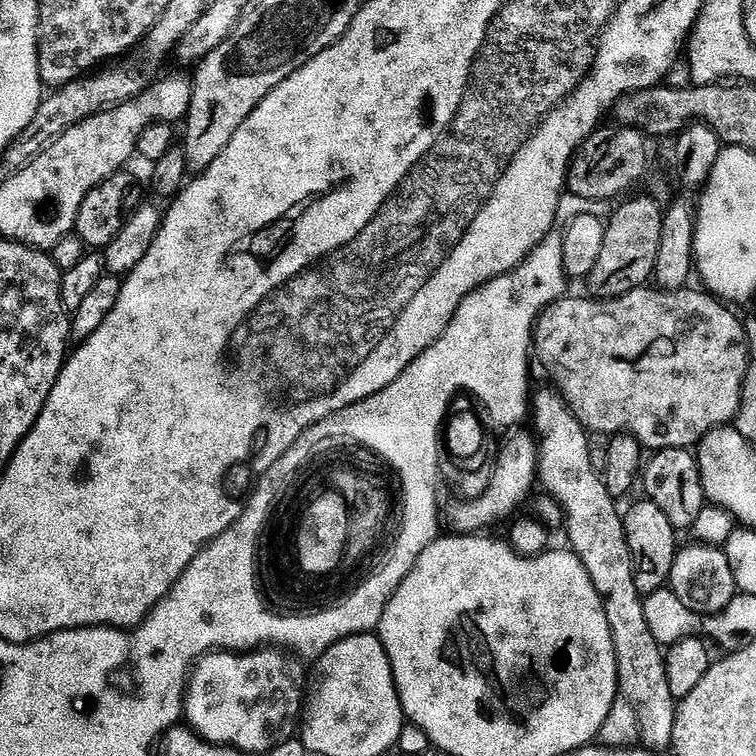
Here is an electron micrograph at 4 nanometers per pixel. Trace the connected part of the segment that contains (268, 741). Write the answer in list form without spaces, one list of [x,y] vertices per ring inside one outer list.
[[[264,646],[259,650],[209,651],[195,669],[190,695],[184,702],[183,719],[189,720],[191,731],[203,736],[209,744],[235,748],[241,753],[271,753],[277,744],[293,735],[292,727],[295,724],[297,727],[301,719],[302,701],[305,699],[303,666],[295,655],[276,646]]]

